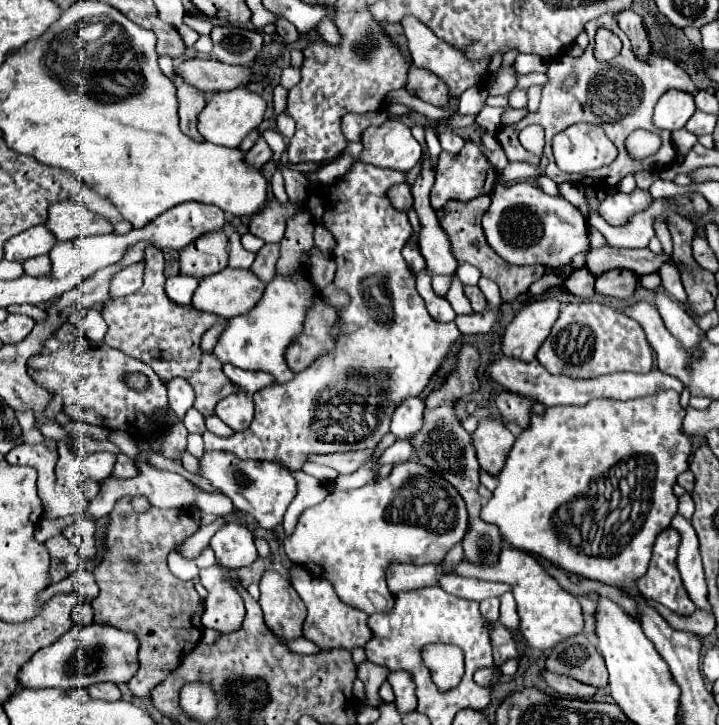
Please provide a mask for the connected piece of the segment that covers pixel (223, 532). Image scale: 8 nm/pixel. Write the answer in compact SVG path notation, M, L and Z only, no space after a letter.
M223 525L211 539L211 549L217 563L239 569L251 565L257 559L257 549L253 543L253 533L243 525Z

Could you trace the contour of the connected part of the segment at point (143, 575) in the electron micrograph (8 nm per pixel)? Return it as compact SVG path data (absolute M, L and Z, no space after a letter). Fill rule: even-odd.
M131 497L119 499L111 511L111 525L107 527L107 553L105 559L97 563L93 571L95 581L99 585L99 595L91 601L91 605L95 609L95 623L115 625L119 629L133 631L139 637L139 671L129 681L129 689L133 691L133 695L149 697L151 689L159 681L163 681L203 637L203 601L193 589L193 581L177 579L167 567L167 555L175 549L177 541L185 541L187 537L191 537L191 533L197 531L197 525L191 519L191 513L185 509L163 511L151 507L151 511L147 513L135 513L131 509L129 499Z

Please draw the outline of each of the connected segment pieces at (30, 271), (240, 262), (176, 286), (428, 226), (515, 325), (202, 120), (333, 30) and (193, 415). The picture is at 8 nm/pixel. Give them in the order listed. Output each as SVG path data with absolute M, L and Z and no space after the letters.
M41 255L41 257L35 257L35 259L29 259L23 263L23 269L27 275L43 275L47 271L51 271L51 261L47 255Z
M231 233L229 237L229 265L231 267L251 267L255 261L255 253L247 251L241 241L239 241L239 233Z
M175 275L175 277L169 277L167 279L167 295L179 303L179 305L189 305L191 303L191 297L197 289L197 279L195 277L189 277L189 275Z
M425 153L423 171L413 185L413 199L415 211L421 219L421 233L419 233L419 251L425 259L425 267L431 275L453 275L457 269L457 259L451 253L451 243L441 229L435 211L429 205L429 191L435 181L435 171L429 163L429 153Z
M543 297L529 301L507 325L501 347L507 357L521 361L535 359L541 343L547 339L555 325L563 303L555 297Z
M237 87L227 93L215 93L211 101L205 105L203 113L199 115L199 133L205 141L221 147L237 147L253 129L257 129L263 121L267 103L261 95L249 91L247 87Z
M325 15L325 17L319 21L319 25L317 25L317 35L319 35L323 41L331 43L331 45L339 45L339 41L341 41L341 35L337 33L337 27L335 27L335 23L333 23L329 15Z
M189 409L183 423L189 433L203 433L205 431L205 419L197 409Z

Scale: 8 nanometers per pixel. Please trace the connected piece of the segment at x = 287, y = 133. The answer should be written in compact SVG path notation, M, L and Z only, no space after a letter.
M281 113L281 115L277 117L277 131L279 131L283 137L291 139L293 133L295 133L295 121L293 121L291 117L287 117L287 113Z

